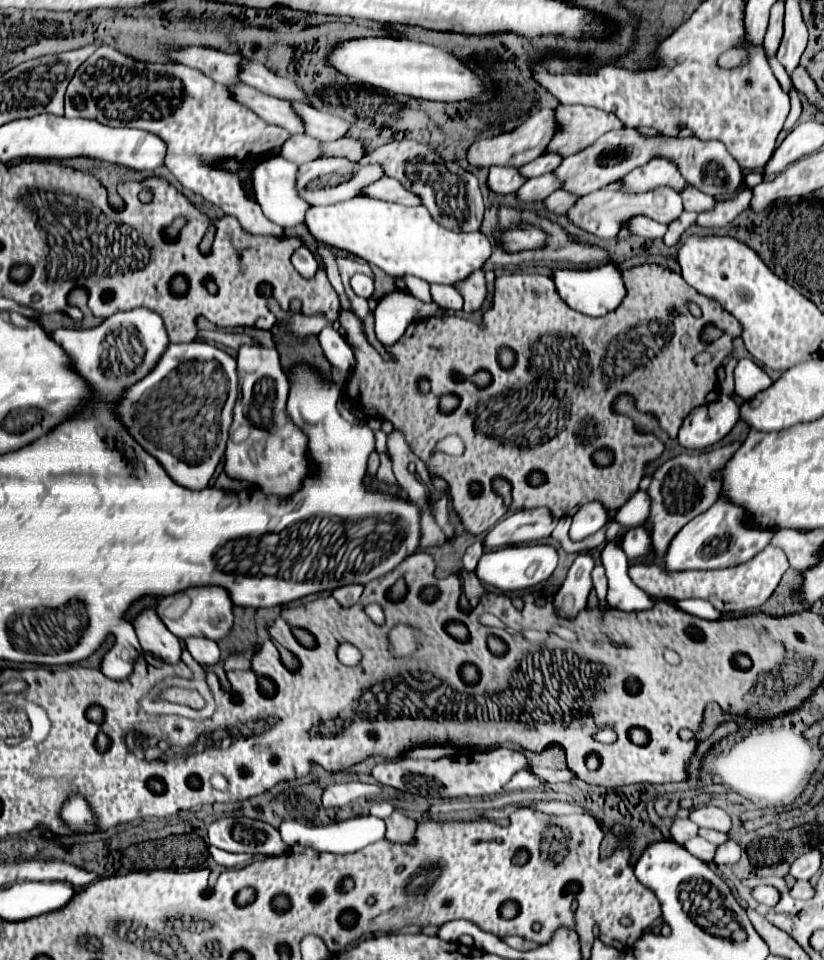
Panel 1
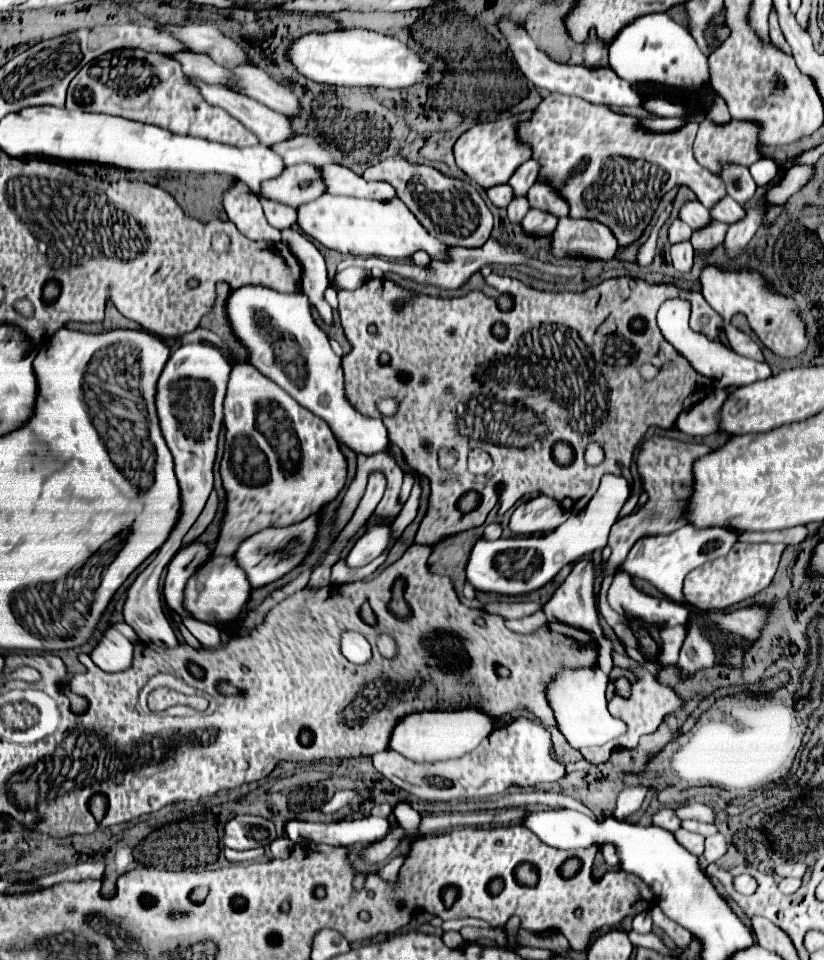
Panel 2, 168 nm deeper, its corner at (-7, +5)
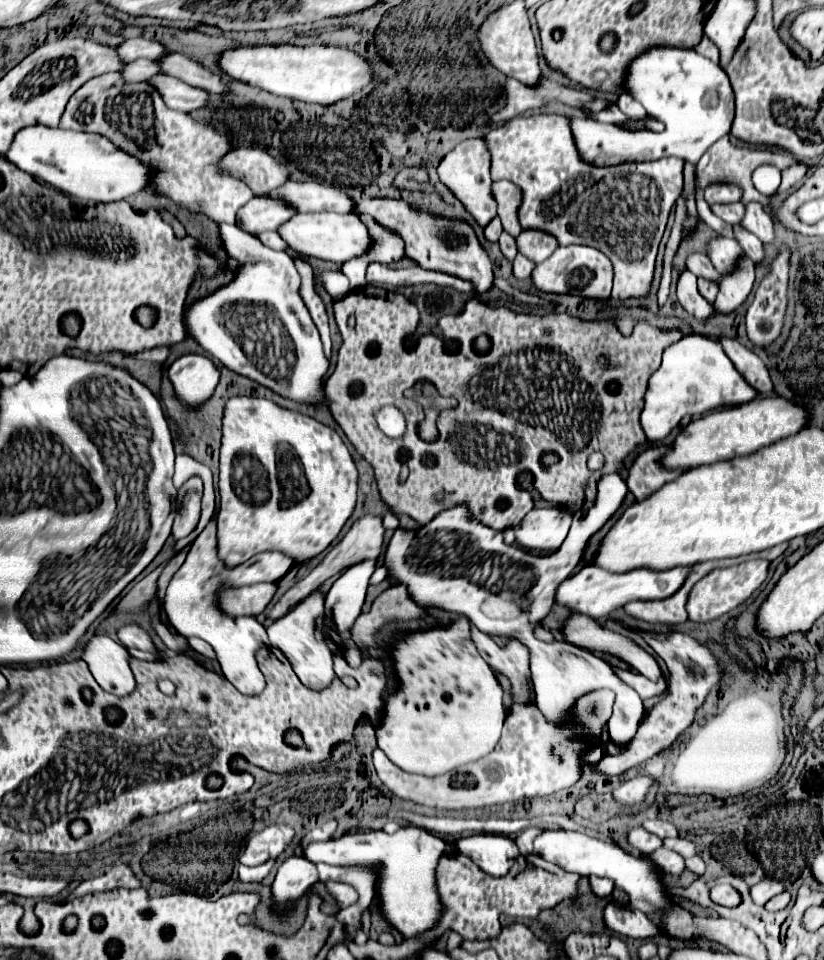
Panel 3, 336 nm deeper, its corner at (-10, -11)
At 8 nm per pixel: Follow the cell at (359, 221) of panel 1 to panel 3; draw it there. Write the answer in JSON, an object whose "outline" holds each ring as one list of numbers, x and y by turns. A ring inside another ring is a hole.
{"outline":[[318,212,318,214,296,214,292,220,278,228,280,236,288,242,290,248,320,258,344,264,352,258,360,258,370,252,372,238,366,224,356,214,336,214,336,212]]}

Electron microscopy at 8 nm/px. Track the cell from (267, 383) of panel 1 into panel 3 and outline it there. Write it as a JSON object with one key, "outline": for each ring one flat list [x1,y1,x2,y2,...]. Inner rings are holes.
{"outline":[[232,396,222,418,220,450,220,512,218,512,218,558,226,568,244,564,254,554,278,550,306,560,320,554,342,530,356,504,356,466,342,438,318,420,254,398]]}

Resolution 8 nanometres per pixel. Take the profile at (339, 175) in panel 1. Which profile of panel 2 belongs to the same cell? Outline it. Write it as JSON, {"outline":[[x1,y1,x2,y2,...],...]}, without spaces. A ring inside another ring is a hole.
{"outline":[[297,164,285,168,281,176,261,184,261,196,293,208,315,200,323,192,325,186,321,182,321,174,317,172,317,166,311,164]]}

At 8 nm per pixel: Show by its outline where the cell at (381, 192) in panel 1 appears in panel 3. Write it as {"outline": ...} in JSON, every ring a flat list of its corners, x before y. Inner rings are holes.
{"outline":[[290,180,288,184,284,184,284,188,270,192,270,196,288,200,298,212,332,210,332,212,348,214,356,210,356,202,348,194,344,194,344,190,336,186,328,186,318,180,308,180,308,182]]}

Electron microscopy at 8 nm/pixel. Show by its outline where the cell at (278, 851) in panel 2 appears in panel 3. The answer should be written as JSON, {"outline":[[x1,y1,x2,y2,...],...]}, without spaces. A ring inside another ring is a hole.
{"outline":[[304,856,286,858,276,874,272,884,272,894,276,898,276,910,286,912,292,908,292,900,304,896,310,884,318,882,316,866]]}

